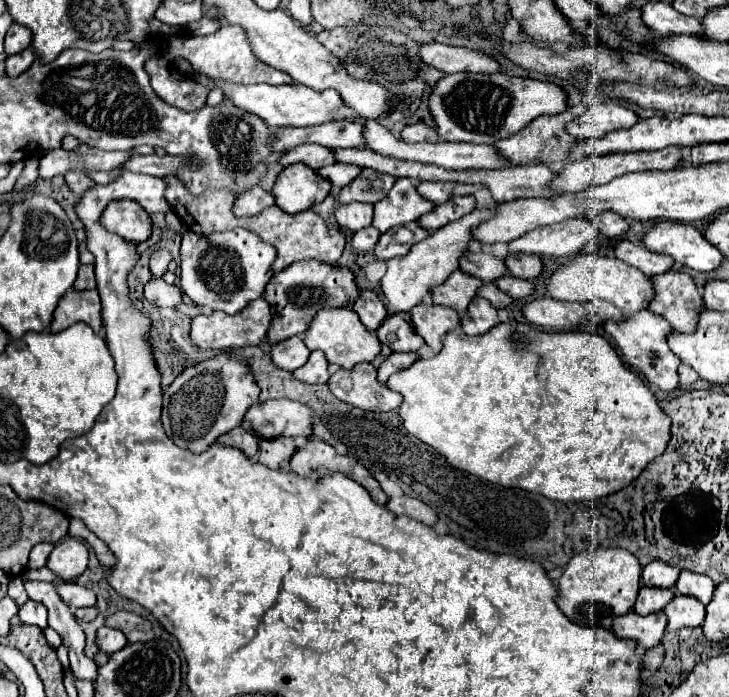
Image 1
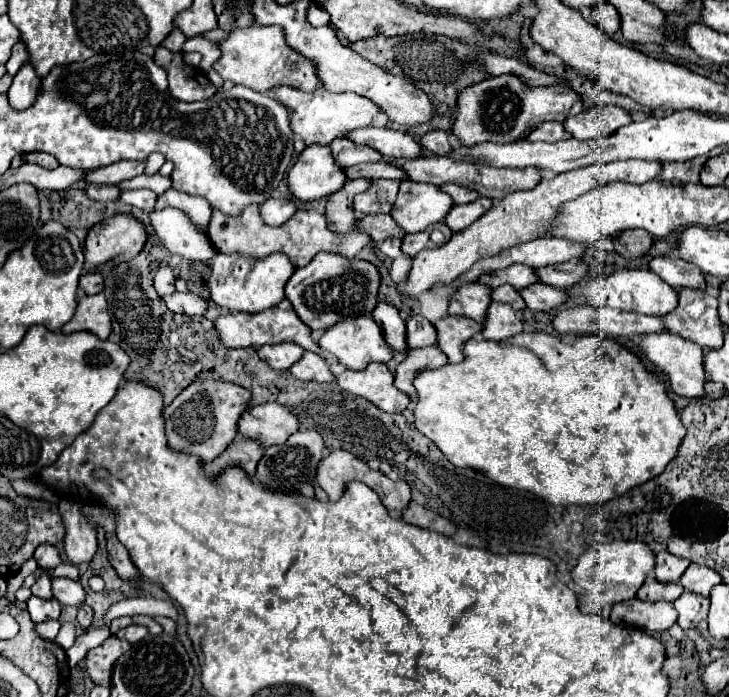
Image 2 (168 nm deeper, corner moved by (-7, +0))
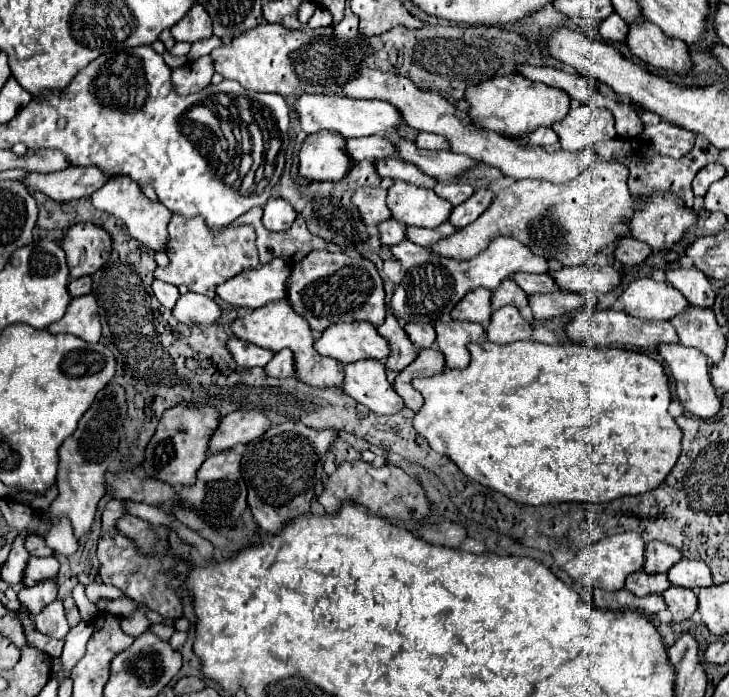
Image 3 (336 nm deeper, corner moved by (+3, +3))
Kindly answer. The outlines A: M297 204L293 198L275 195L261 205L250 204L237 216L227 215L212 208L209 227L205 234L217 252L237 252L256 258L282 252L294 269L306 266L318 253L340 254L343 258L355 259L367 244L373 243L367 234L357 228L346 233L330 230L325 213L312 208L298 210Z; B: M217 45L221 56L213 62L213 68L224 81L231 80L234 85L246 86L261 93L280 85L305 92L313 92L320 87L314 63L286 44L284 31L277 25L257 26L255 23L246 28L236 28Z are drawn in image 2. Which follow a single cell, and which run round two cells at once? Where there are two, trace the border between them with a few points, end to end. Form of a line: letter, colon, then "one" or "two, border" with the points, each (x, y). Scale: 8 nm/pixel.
A: two, border (260, 205), (258, 212), (261, 218), (274, 226), (288, 219), (296, 208)
B: one

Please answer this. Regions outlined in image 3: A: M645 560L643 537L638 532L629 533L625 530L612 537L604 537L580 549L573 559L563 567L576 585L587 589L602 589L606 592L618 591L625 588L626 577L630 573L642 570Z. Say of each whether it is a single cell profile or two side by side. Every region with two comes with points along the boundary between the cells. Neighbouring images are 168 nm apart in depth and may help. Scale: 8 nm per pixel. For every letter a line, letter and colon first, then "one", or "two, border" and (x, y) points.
A: one

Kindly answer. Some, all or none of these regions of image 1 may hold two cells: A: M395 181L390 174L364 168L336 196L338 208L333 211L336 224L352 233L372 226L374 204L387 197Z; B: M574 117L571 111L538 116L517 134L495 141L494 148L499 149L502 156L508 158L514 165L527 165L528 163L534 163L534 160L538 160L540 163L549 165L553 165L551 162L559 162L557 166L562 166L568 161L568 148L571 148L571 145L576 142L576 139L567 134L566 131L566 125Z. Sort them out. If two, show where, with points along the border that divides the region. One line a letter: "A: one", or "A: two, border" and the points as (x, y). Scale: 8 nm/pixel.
A: two, border (338, 203), (366, 202), (373, 205)
B: one

